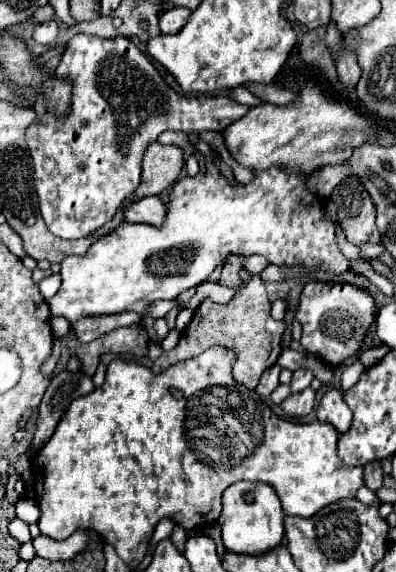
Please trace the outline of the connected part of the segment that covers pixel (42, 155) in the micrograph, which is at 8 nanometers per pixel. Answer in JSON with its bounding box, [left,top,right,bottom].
[26,35,250,239]

